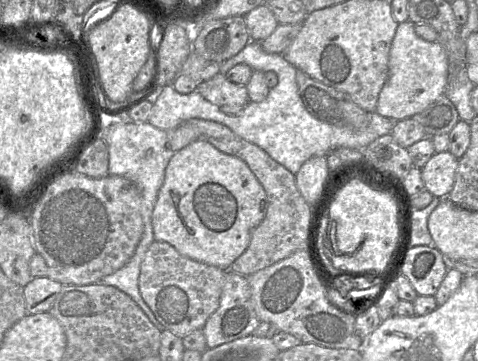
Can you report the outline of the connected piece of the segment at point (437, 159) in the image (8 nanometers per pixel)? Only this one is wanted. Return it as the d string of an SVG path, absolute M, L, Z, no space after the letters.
M450 151L435 152L421 168L425 189L433 196L445 199L453 189L459 159Z

